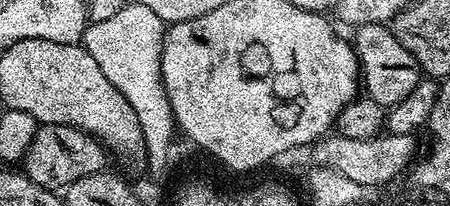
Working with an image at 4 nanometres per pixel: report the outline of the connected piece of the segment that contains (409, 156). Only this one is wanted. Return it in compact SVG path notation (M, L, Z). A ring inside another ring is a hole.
M335 133L321 138L311 148L312 163L318 167L334 169L334 173L342 173L350 177L350 181L358 181L361 189L368 187L384 187L392 183L400 174L411 168L416 155L416 135L394 135L381 133L366 141L354 141L350 137L342 137Z

